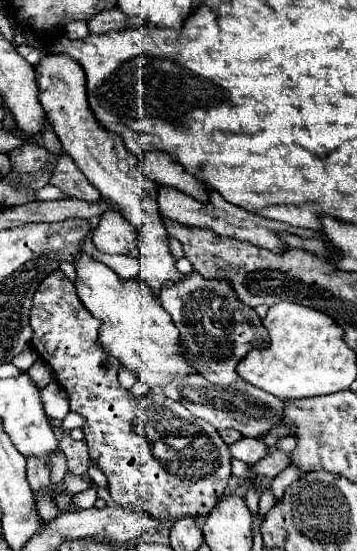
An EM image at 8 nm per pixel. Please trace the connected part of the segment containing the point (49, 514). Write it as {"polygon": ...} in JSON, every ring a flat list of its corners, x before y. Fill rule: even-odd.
{"polygon":[[38,495,36,507,38,507,38,513,42,515,44,521,50,521,50,519,54,519,54,517,58,515,56,503,54,503,54,499,50,499,50,497,40,497,40,495]]}

